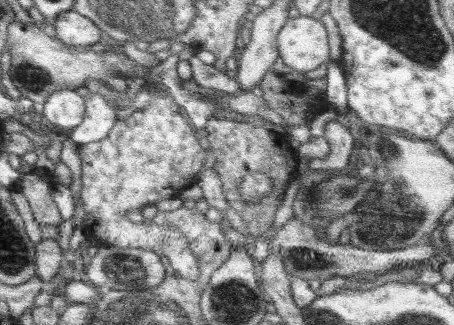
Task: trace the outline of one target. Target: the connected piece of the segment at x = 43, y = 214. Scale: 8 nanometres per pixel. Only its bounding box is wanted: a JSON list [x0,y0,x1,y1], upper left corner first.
[16,168,61,226]

